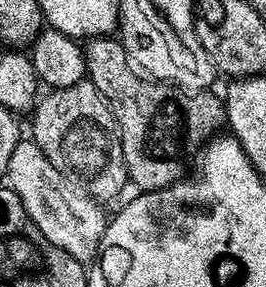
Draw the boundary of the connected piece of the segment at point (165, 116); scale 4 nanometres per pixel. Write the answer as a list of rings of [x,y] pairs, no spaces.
[[[112,35],[90,39],[83,51],[87,79],[103,94],[117,119],[129,180],[146,192],[177,183],[183,176],[181,140],[189,148],[200,149],[218,131],[220,124],[222,127],[225,120],[222,97],[218,93],[216,96],[213,90],[186,90],[157,78],[136,76],[125,47]]]

